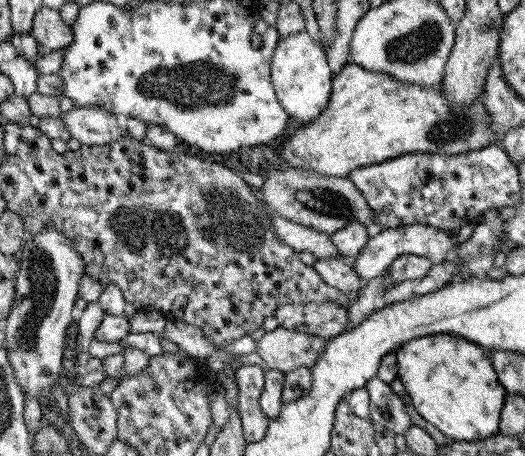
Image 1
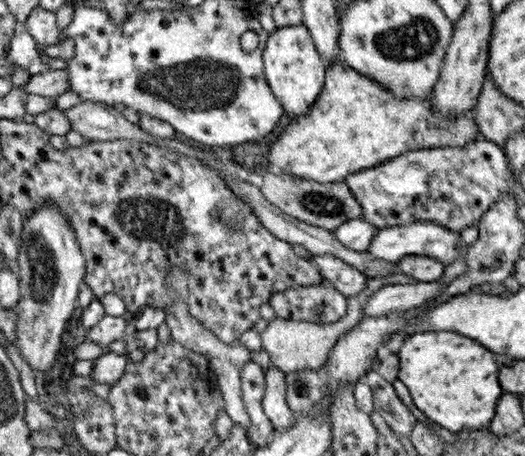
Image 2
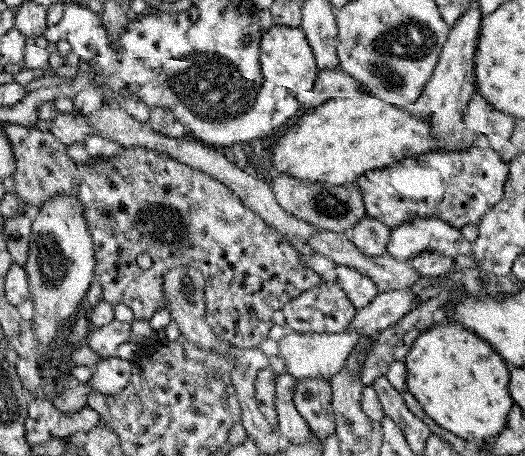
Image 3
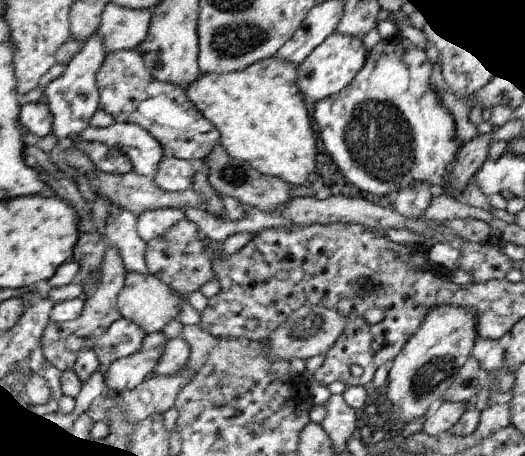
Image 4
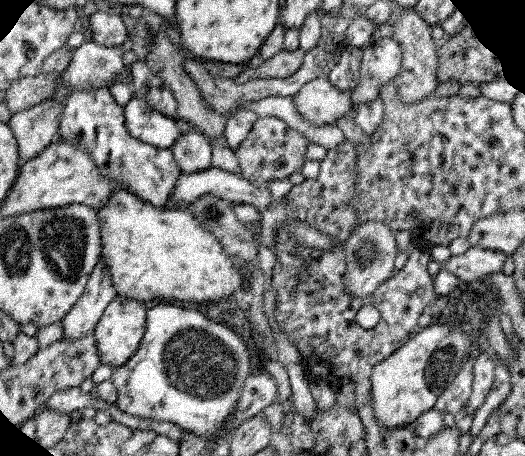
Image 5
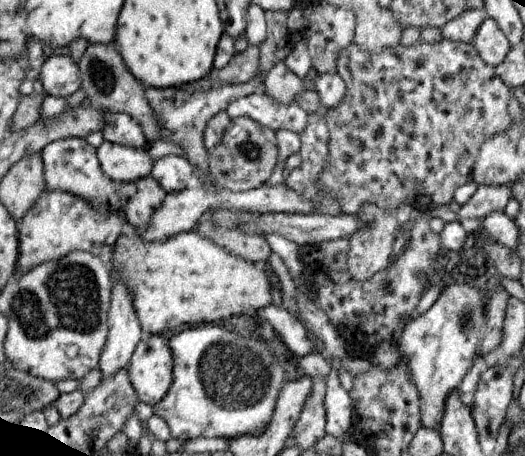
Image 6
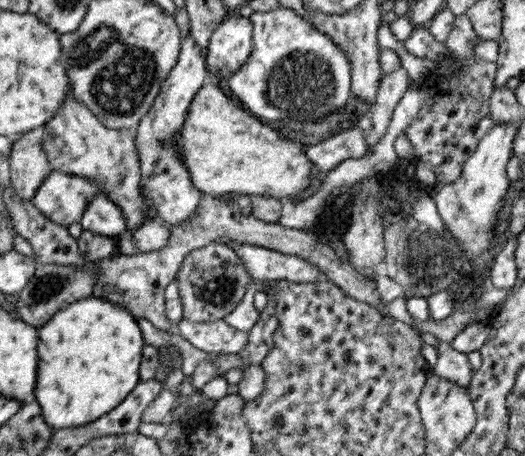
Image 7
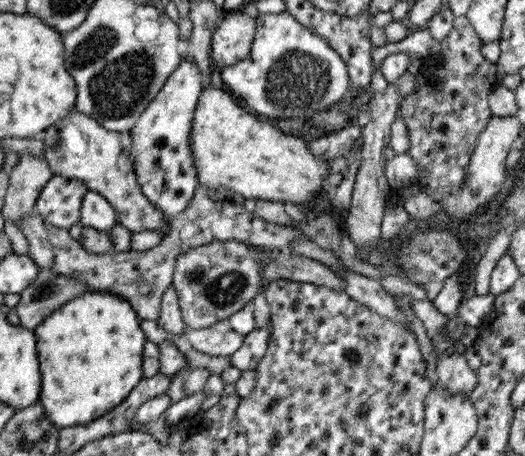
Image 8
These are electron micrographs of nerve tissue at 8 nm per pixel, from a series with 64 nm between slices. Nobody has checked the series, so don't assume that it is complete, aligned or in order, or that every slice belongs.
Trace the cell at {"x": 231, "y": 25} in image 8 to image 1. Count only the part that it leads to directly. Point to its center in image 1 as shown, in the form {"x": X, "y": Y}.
{"x": 300, "y": 72}

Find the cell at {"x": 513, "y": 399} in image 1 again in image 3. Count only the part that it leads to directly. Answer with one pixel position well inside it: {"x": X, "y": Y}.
{"x": 521, "y": 433}

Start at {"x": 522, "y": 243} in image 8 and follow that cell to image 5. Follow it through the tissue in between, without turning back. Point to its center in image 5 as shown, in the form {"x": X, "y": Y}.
{"x": 483, "y": 370}

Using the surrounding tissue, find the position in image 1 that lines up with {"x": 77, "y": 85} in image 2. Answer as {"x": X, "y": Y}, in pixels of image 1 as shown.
{"x": 80, "y": 86}

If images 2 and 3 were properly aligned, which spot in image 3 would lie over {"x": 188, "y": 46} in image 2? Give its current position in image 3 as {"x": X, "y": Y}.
{"x": 184, "y": 42}

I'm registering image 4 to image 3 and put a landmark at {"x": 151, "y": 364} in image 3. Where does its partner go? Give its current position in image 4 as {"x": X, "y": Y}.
{"x": 287, "y": 407}

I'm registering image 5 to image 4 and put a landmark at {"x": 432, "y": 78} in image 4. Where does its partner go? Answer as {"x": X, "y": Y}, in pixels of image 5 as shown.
{"x": 158, "y": 426}

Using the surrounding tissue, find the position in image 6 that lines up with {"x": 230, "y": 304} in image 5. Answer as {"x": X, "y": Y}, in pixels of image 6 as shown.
{"x": 251, "y": 310}

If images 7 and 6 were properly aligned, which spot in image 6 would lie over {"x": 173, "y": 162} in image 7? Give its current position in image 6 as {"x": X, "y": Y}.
{"x": 154, "y": 246}

